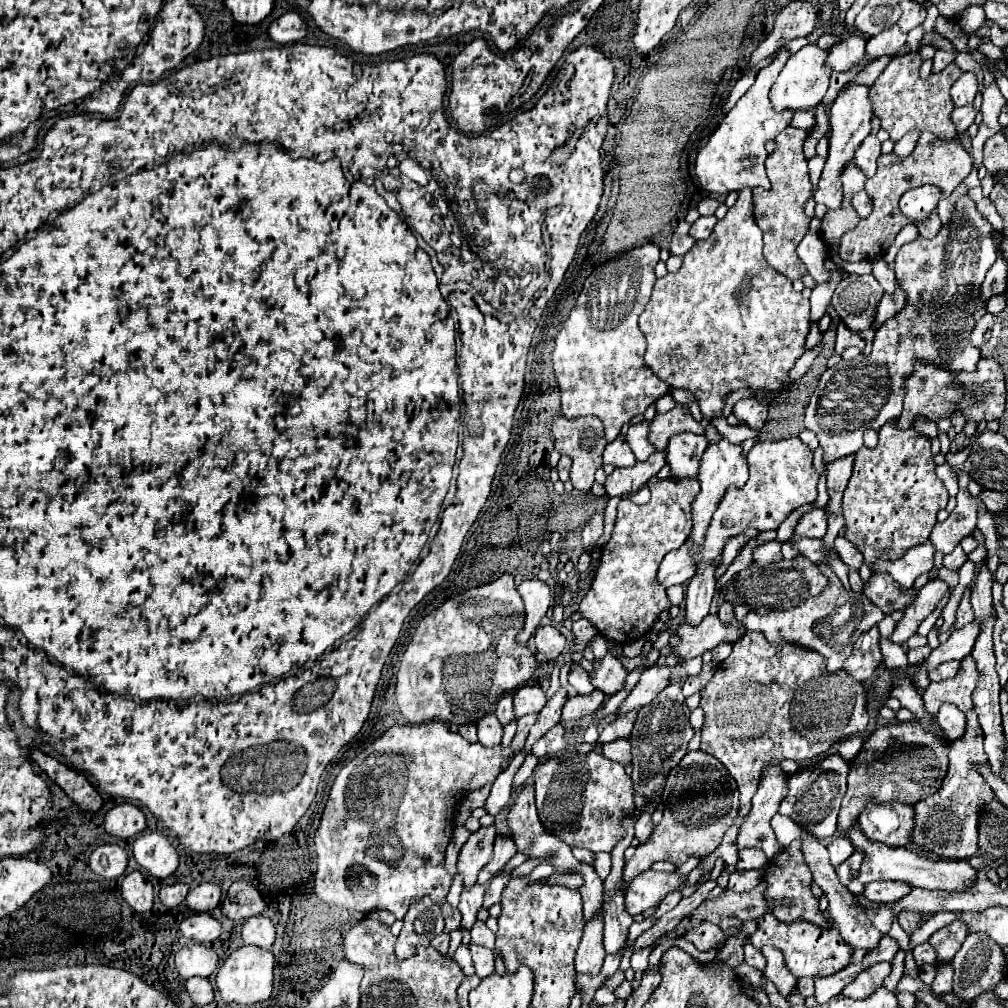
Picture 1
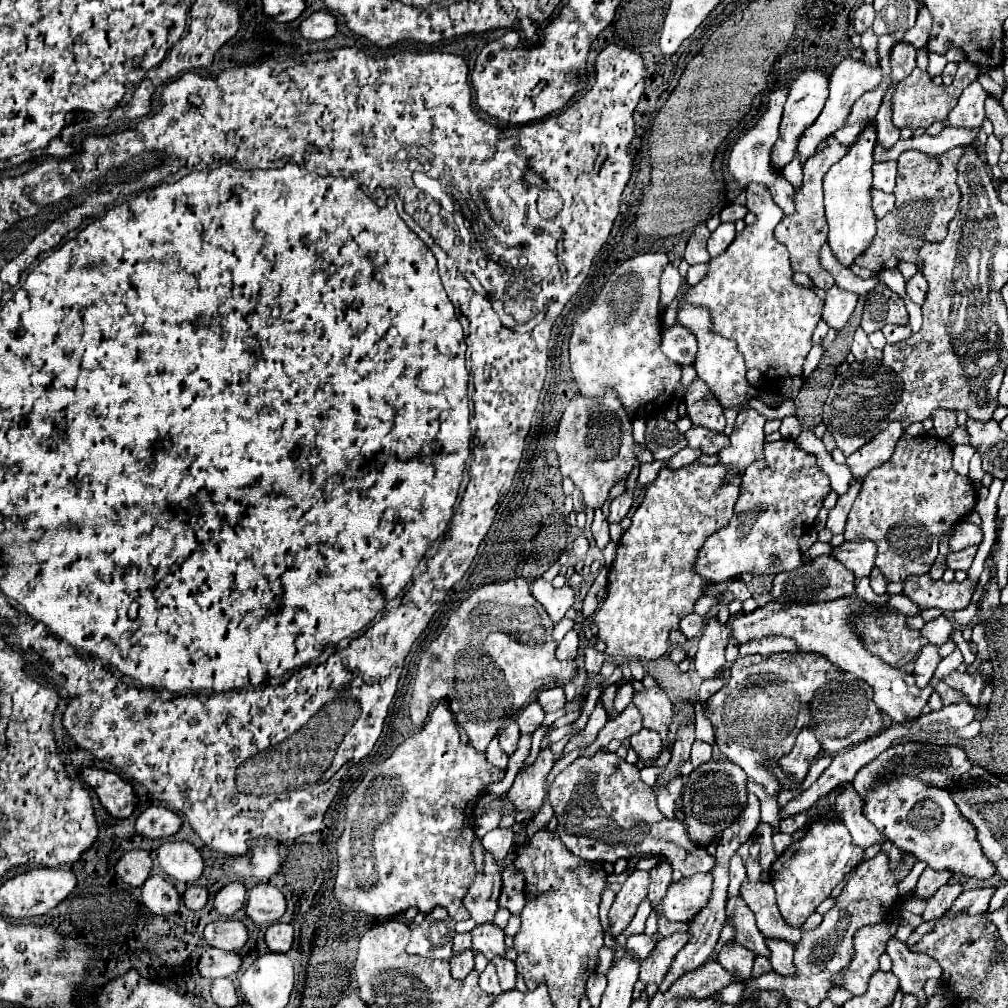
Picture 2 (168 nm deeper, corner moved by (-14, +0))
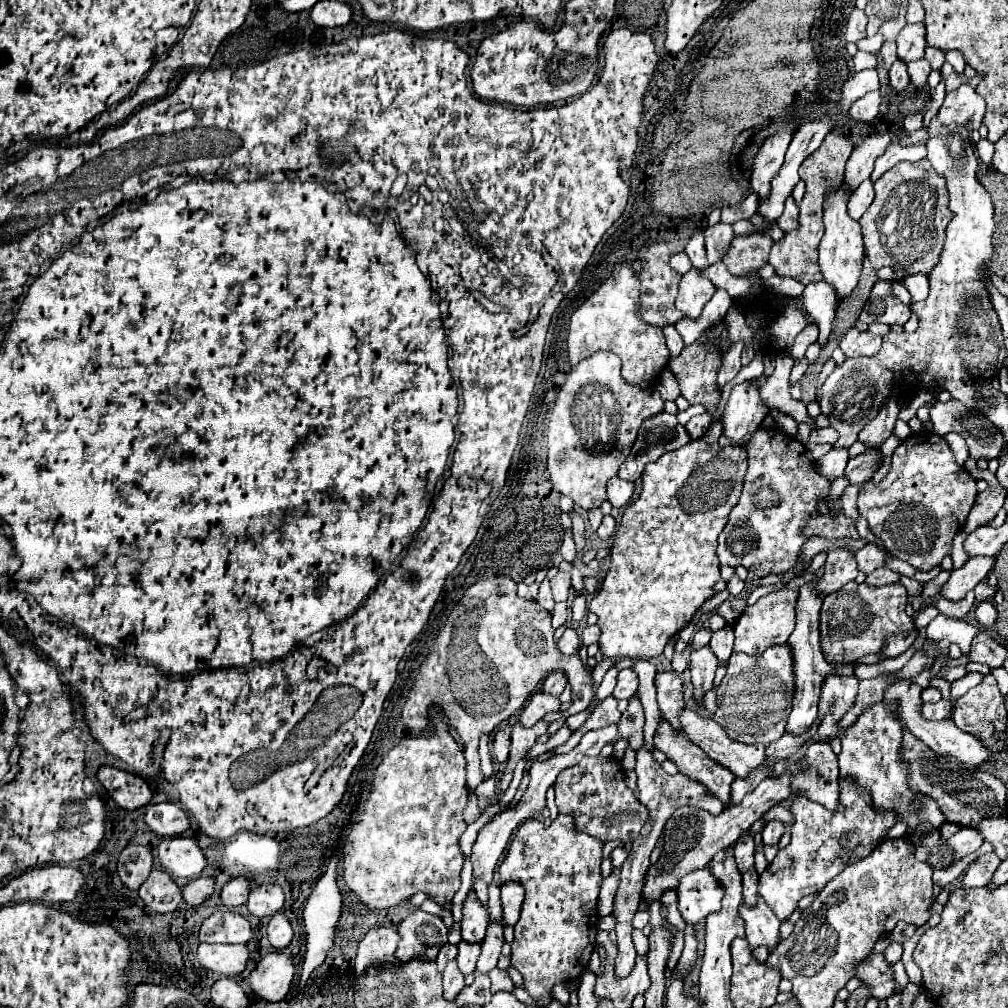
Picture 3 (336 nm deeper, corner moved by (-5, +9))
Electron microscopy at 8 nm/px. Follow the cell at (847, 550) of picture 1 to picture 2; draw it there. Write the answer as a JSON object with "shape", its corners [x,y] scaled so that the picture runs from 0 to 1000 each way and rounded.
{"shape":[[[867,563],[867,568],[863,570],[863,580],[865,580],[869,590],[877,590],[879,588],[881,574],[877,574],[877,570],[875,570],[875,566],[871,566],[871,563]]]}

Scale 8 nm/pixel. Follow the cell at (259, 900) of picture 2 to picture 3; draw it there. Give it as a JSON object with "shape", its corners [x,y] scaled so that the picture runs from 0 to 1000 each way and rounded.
{"shape":[[[259,877],[259,879],[249,881],[247,891],[245,891],[245,901],[251,909],[263,911],[263,909],[271,909],[273,905],[277,905],[281,895],[283,895],[283,889],[281,889],[279,879]]]}

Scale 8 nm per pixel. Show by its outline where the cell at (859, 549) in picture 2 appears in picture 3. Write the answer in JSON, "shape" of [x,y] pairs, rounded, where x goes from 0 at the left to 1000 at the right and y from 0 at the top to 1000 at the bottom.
{"shape":[[[858,540],[854,546],[850,546],[850,548],[846,548],[848,550],[848,556],[850,556],[850,562],[852,562],[852,565],[854,567],[858,567],[858,569],[862,569],[862,567],[866,567],[868,563],[872,563],[872,562],[876,562],[876,558],[878,558],[878,548],[876,546],[872,546],[868,540]]]}

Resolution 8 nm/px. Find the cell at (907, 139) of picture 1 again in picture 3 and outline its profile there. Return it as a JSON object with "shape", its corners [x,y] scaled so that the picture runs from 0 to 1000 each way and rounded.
{"shape":[[[963,83],[951,85],[951,89],[939,91],[936,105],[930,111],[930,117],[936,123],[955,123],[959,127],[971,127],[977,113],[977,99],[967,91]]]}

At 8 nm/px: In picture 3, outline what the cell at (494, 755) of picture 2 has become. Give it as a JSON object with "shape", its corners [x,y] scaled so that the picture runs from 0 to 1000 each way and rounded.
{"shape":[[[491,768],[485,770],[473,784],[471,784],[473,792],[475,792],[475,802],[479,804],[483,798],[489,798],[491,792]]]}

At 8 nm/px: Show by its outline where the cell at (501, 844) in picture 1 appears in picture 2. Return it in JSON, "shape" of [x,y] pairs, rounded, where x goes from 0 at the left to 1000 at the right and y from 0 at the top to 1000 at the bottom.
{"shape":[[[502,858],[498,866],[498,886],[496,886],[496,900],[502,900],[508,908],[516,908],[522,898],[520,886],[520,868],[510,862],[510,858]]]}

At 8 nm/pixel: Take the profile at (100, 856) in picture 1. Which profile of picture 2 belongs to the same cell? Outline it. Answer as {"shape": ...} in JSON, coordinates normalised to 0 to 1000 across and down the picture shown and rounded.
{"shape":[[[127,844],[115,856],[115,868],[131,880],[141,880],[143,874],[149,870],[149,862],[151,850],[147,844]]]}

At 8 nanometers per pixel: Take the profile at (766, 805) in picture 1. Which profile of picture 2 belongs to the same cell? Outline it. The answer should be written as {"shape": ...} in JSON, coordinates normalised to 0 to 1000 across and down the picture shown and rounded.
{"shape":[[[796,723],[792,727],[786,745],[772,755],[776,761],[780,761],[780,765],[784,765],[788,769],[788,779],[794,779],[798,775],[808,751],[813,747],[813,743],[815,743],[815,739],[810,733],[806,723]]]}

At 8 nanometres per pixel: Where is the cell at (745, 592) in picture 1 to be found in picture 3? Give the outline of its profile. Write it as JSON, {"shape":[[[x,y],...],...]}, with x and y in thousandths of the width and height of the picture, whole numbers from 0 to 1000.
{"shape":[[[824,546],[818,556],[818,567],[809,575],[807,585],[811,589],[826,589],[840,577],[848,575],[850,571],[850,558],[846,556],[846,548],[840,546]]]}

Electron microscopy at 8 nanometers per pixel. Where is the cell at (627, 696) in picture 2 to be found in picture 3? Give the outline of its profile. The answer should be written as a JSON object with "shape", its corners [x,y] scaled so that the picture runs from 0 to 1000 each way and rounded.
{"shape":[[[616,665],[612,671],[612,681],[608,685],[608,692],[610,694],[622,694],[628,690],[632,681],[634,681],[632,669],[628,665]]]}

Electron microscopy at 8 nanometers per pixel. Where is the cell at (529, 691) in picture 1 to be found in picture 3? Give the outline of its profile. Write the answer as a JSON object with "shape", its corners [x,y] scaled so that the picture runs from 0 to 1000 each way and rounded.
{"shape":[[[547,667],[547,669],[541,673],[537,685],[543,687],[543,688],[551,688],[551,690],[555,690],[555,688],[559,687],[561,679],[563,679],[561,669],[557,669],[557,667]]]}

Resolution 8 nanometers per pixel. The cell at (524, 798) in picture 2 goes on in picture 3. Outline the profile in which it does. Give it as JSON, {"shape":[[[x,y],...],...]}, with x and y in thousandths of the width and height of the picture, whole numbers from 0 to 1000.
{"shape":[[[533,716],[529,722],[521,722],[517,718],[511,718],[509,720],[509,726],[507,726],[507,748],[505,748],[505,754],[501,758],[499,770],[495,774],[495,782],[497,784],[503,784],[505,782],[505,776],[509,772],[509,764],[511,764],[513,756],[517,752],[521,752],[521,748],[525,746],[525,742],[533,736],[533,732],[537,728],[541,728],[541,724],[543,724],[543,718],[541,716]]]}

